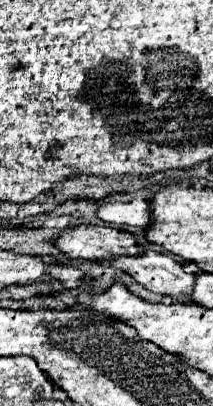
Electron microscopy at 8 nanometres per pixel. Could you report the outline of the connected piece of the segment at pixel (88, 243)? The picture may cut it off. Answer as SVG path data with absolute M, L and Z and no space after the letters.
M73 226L61 232L53 242L65 256L69 258L105 258L105 254L139 254L141 246L137 246L135 238L129 232L111 228L111 226Z

